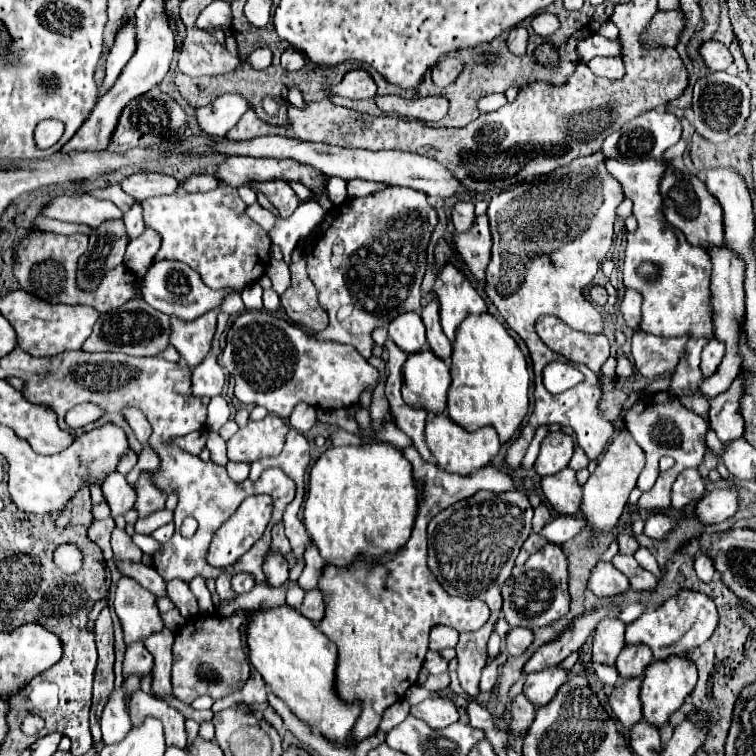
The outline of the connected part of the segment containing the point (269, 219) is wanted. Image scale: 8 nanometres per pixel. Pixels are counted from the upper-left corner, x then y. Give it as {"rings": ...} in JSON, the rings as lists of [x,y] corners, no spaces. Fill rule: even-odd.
{"rings":[[[252,204],[252,206],[248,206],[246,214],[248,214],[256,224],[260,224],[266,232],[270,232],[270,230],[274,228],[274,224],[276,224],[276,216],[274,216],[270,210],[262,208],[260,204]]]}

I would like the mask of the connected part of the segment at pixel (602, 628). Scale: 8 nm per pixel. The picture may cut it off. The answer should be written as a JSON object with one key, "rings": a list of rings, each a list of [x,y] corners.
{"rings":[[[606,618],[594,630],[592,640],[592,660],[596,664],[614,666],[618,652],[624,646],[624,624],[616,618]]]}

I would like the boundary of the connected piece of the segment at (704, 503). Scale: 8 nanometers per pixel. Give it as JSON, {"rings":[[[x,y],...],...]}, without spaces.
{"rings":[[[712,490],[696,504],[696,518],[702,524],[718,524],[738,512],[738,500],[734,490]]]}

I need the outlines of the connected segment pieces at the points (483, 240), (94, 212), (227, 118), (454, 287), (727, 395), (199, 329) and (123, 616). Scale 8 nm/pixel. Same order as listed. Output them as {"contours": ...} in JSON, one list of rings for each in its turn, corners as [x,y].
{"contours":[[[[478,216],[468,232],[456,234],[456,246],[474,278],[478,282],[486,282],[486,268],[490,262],[490,248],[492,248],[488,216]]],[[[58,196],[52,200],[44,212],[48,218],[58,218],[64,222],[78,222],[88,226],[98,226],[104,220],[124,218],[124,212],[106,200],[98,200],[94,196]]],[[[220,94],[210,104],[196,110],[200,128],[206,134],[226,136],[230,128],[236,126],[240,116],[250,108],[248,100],[238,94]]],[[[452,262],[440,268],[438,280],[442,282],[436,286],[436,296],[440,304],[440,324],[444,334],[454,342],[458,324],[468,314],[486,312],[486,302],[470,284],[470,280],[462,274],[462,270],[458,270]]],[[[734,380],[734,384],[722,392],[722,396],[710,400],[710,424],[716,436],[730,444],[744,436],[744,420],[738,412],[738,398],[742,394],[742,382]]],[[[206,312],[194,322],[182,322],[172,318],[172,346],[180,352],[188,366],[194,368],[200,364],[210,352],[212,336],[216,332],[218,312]]],[[[122,578],[118,582],[114,608],[122,622],[126,646],[164,630],[164,622],[156,608],[156,596],[146,592],[136,580]]]]}

